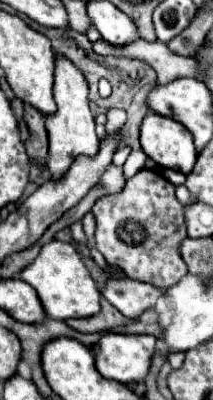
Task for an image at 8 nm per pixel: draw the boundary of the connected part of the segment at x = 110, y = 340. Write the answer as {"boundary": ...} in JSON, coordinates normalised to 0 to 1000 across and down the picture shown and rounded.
{"boundary":[[[493,830],[455,860],[446,920],[493,945],[568,960],[671,955],[728,885],[728,840]]]}

